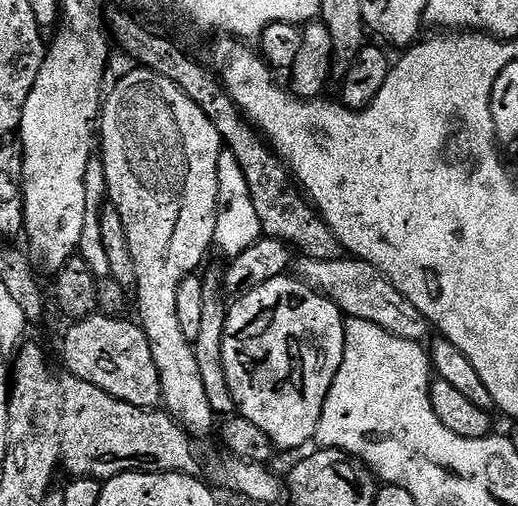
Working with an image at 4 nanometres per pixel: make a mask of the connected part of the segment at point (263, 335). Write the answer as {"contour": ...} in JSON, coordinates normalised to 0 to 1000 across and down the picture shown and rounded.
{"contour":[[[548,543],[515,555],[504,567],[467,581],[454,605],[438,611],[438,636],[432,646],[432,725],[434,747],[440,751],[442,773],[454,792],[454,806],[467,822],[481,828],[481,836],[496,836],[512,860],[519,860],[533,889],[577,887],[591,872],[598,874],[612,852],[612,836],[620,836],[620,812],[627,804],[627,789],[643,765],[643,749],[658,725],[658,709],[666,702],[666,623],[643,601],[637,587],[624,585],[602,571],[591,555],[569,543]]]}

